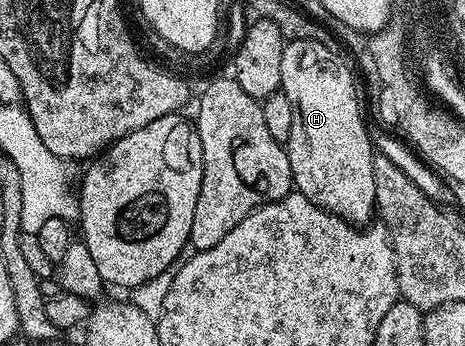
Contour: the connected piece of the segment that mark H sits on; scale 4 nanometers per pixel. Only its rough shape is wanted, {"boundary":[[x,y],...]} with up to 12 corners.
{"boundary":[[281,53],[291,182],[347,223],[376,218],[373,148],[347,63]]}

